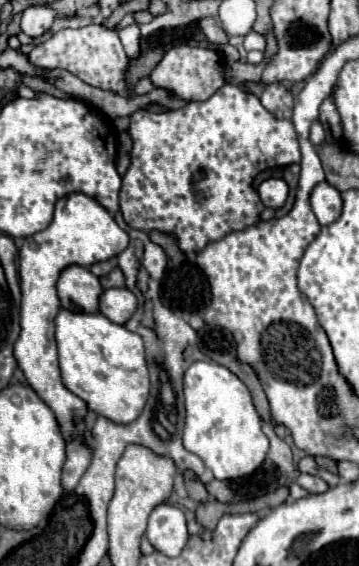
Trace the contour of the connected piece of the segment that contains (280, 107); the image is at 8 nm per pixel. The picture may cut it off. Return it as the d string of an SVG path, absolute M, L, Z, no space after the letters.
M282 83L266 85L264 93L260 95L260 101L276 117L280 117L280 119L290 119L292 117L294 97L292 97L292 93L288 91L286 85L282 85Z

